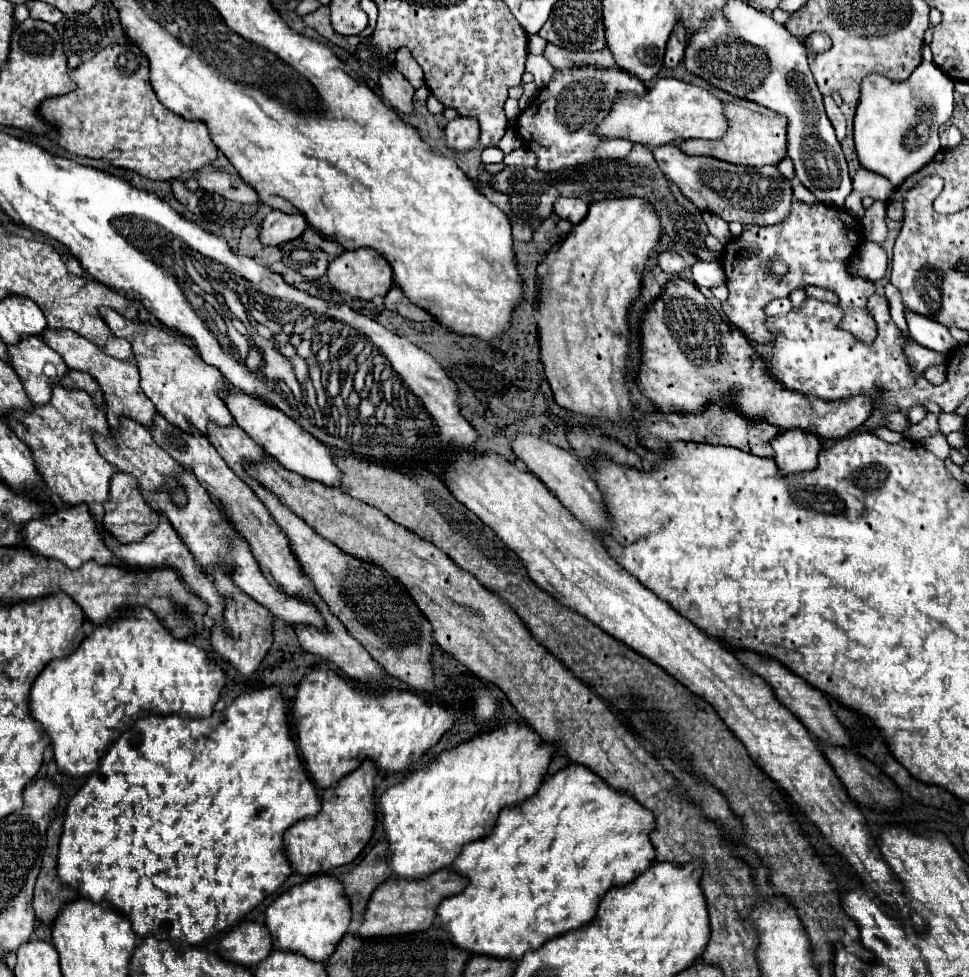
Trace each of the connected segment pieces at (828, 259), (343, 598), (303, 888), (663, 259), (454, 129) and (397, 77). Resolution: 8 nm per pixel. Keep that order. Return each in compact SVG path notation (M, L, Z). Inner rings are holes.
M794 200L790 216L778 226L744 226L738 238L732 238L724 246L722 268L726 272L728 300L722 302L722 310L726 318L738 326L750 340L758 344L768 344L774 340L770 332L766 332L766 312L768 302L776 298L786 298L790 292L804 286L824 286L838 294L844 317L840 326L852 332L862 342L872 342L876 338L876 324L866 314L868 296L874 294L874 282L862 280L848 272L848 260L852 252L862 242L862 226L850 216L844 208L814 204L808 206L804 202ZM770 260L782 260L788 264L788 274L782 278L772 278L766 268Z
M210 424L208 440L220 452L220 456L226 460L226 464L266 504L266 508L270 510L270 514L274 516L278 526L290 538L292 550L294 550L296 558L300 560L302 568L306 570L306 576L314 582L318 594L330 606L332 614L342 620L346 630L392 676L400 678L402 682L406 682L416 692L434 692L436 686L434 686L432 666L430 666L432 642L434 642L432 626L426 620L426 616L418 610L414 600L408 596L408 592L398 582L388 578L382 568L348 556L346 552L336 548L332 542L328 542L326 538L316 534L304 520L300 520L294 512L290 512L286 506L282 506L274 494L270 494L256 480L252 480L244 470L244 462L260 460L262 448L258 444L254 444L254 440L238 424L232 424L230 428L218 428L216 424Z
M316 874L288 892L280 894L266 910L266 926L276 950L300 952L312 960L328 960L350 924L350 902L342 892L342 882L328 874Z
M664 250L664 252L658 254L658 266L660 266L666 274L676 276L676 274L680 274L680 272L684 270L686 264L684 264L684 260L682 260L680 254L676 254L676 252L672 252L672 250Z
M458 116L458 118L450 120L444 132L446 132L446 144L458 152L472 150L480 138L478 122L468 116Z
M386 68L380 72L380 90L392 108L404 114L414 112L414 88L396 68Z

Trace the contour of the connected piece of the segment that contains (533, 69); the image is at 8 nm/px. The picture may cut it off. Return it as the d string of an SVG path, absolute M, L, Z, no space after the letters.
M528 54L528 56L526 56L526 72L534 74L534 82L536 82L536 86L544 88L544 86L552 80L554 68L550 66L550 62L548 62L544 56Z

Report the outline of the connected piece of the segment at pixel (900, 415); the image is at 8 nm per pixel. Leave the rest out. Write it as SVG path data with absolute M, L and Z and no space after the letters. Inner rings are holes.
M892 412L892 414L886 414L882 424L894 432L904 432L910 424L908 424L908 418L904 412Z

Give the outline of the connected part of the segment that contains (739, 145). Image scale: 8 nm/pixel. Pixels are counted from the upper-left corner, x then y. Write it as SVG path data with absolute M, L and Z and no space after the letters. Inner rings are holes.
M734 102L726 104L728 132L718 140L682 140L678 148L688 156L712 156L730 164L766 166L778 164L786 156L786 118L778 114L758 114Z

